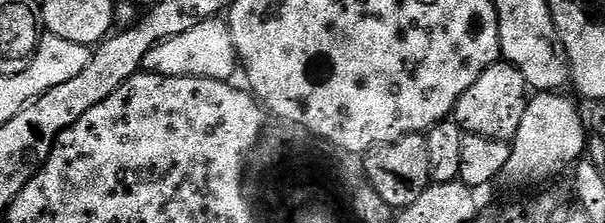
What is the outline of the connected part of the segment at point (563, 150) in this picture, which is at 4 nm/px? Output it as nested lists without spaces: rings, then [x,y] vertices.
[[[541,92],[530,97],[519,132],[515,132],[509,148],[509,159],[501,178],[525,178],[529,186],[549,182],[556,174],[567,171],[586,153],[587,131],[581,118],[578,103],[572,102],[561,92]]]

